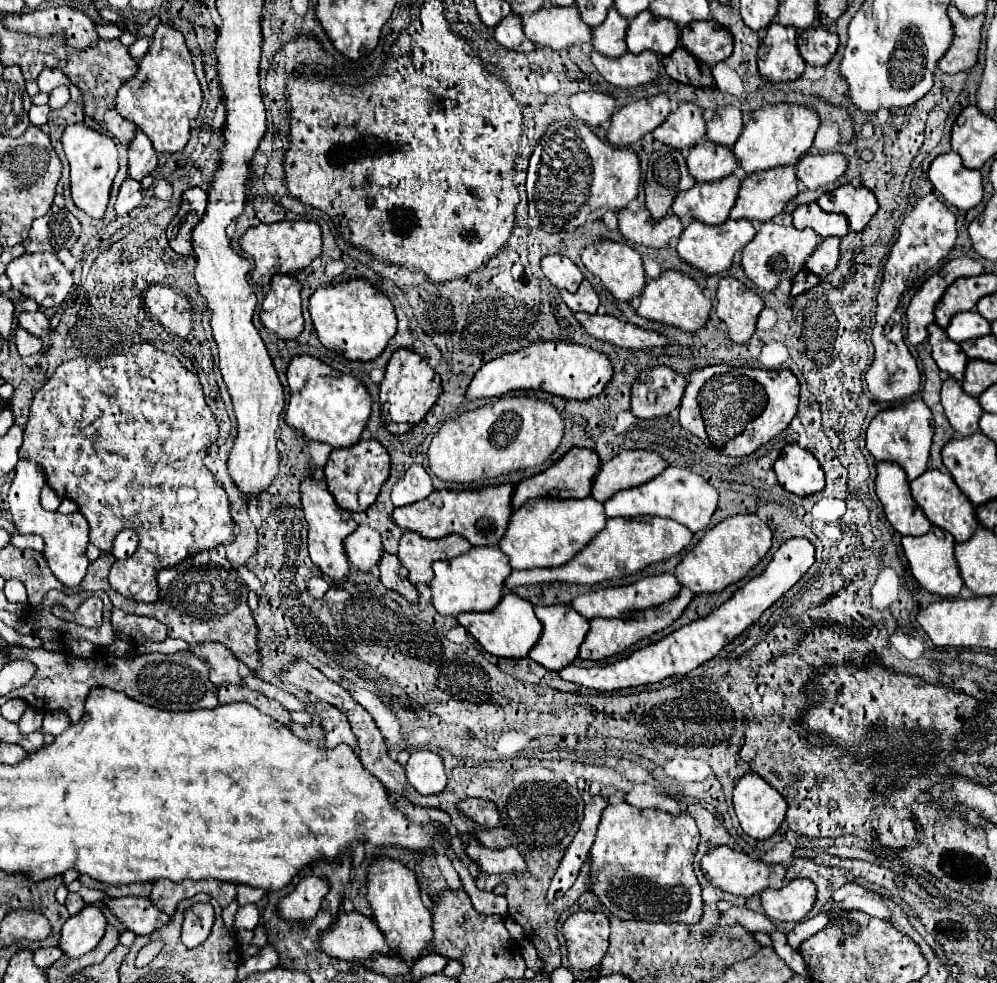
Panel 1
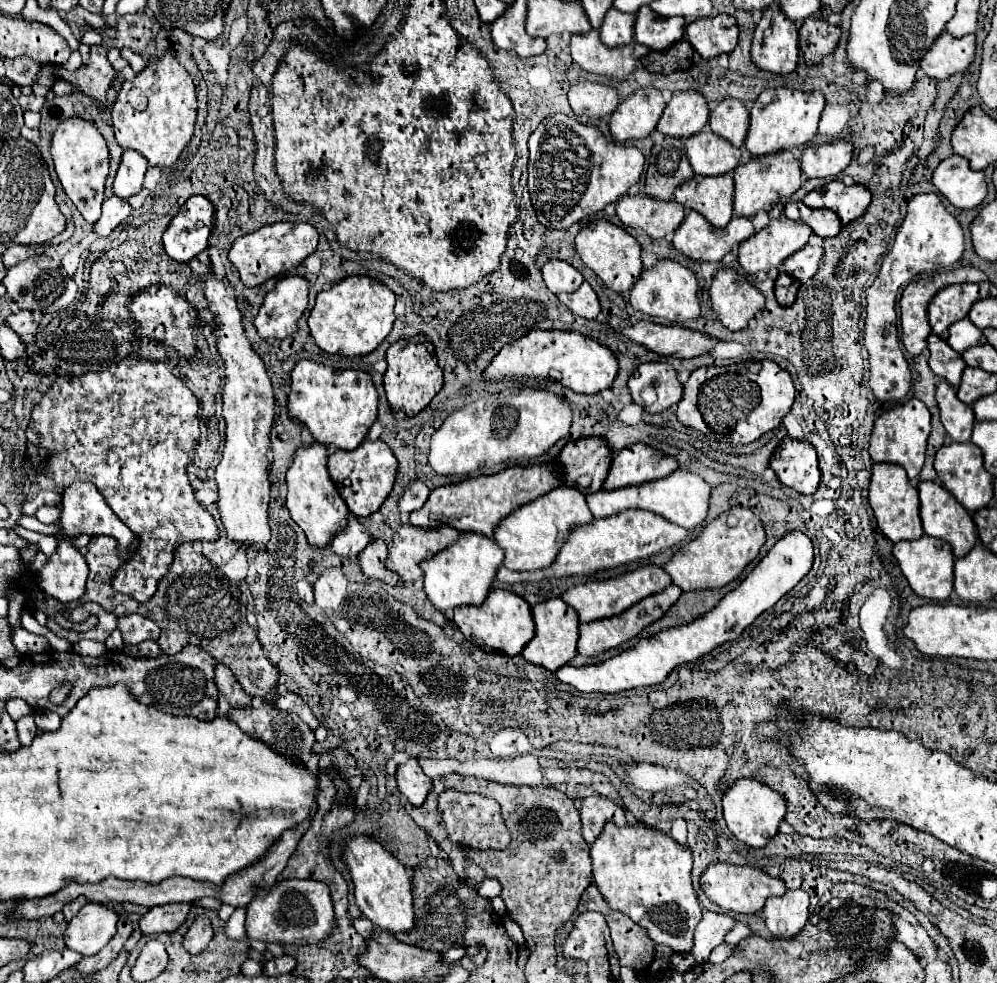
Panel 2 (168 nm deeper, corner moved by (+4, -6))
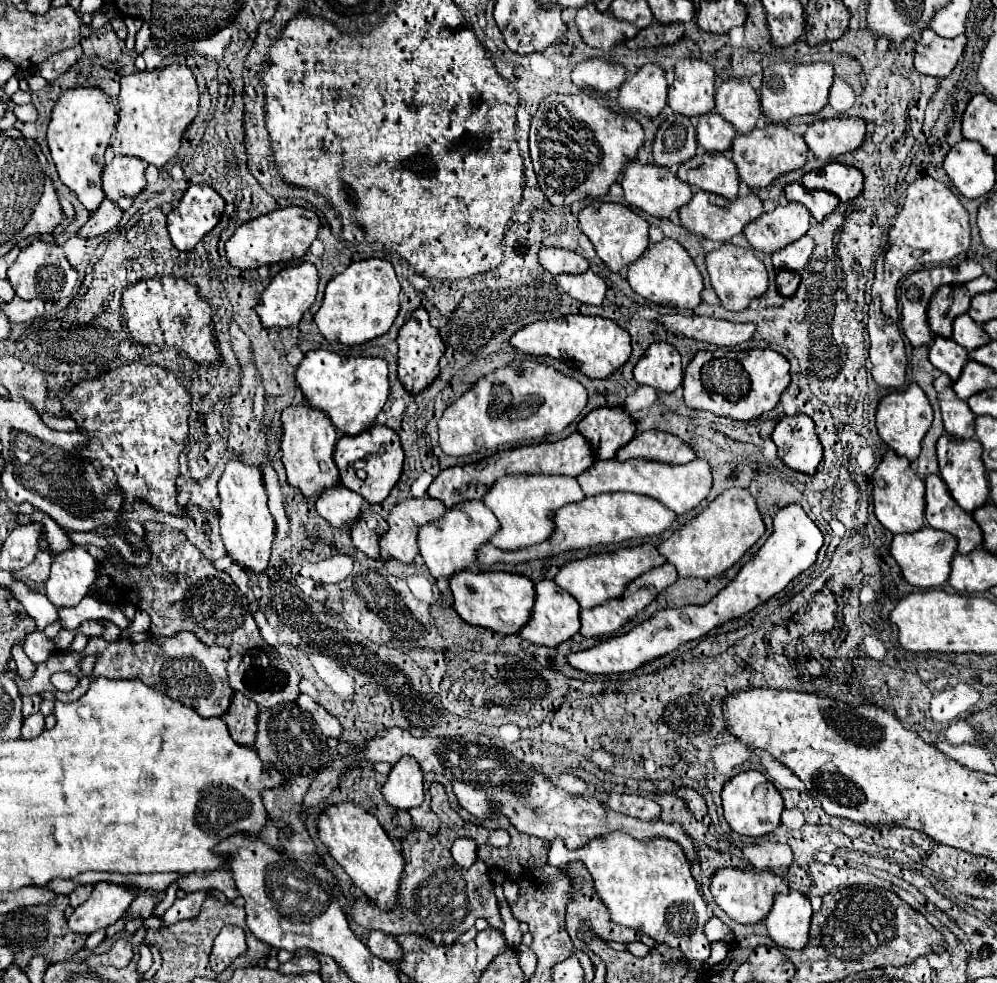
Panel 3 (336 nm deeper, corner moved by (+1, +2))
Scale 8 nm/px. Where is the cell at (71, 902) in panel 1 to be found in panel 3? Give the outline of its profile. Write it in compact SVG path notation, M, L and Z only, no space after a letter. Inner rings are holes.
M76 885L76 887L74 887L74 891L68 895L68 897L70 897L70 905L72 905L72 907L82 905L82 903L90 897L92 887L94 887L94 885Z

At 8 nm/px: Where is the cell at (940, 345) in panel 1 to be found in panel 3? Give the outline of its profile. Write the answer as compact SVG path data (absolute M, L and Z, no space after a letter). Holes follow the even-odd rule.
M944 337L934 339L934 345L930 347L930 363L942 373L946 373L952 381L960 377L960 371L966 361L968 361L968 351L960 347L956 341Z

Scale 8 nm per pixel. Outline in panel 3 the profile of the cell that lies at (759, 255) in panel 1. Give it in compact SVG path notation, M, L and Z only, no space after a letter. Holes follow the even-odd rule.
M800 203L778 205L770 213L762 213L760 219L744 227L744 235L758 251L774 253L788 243L798 241L810 229L810 211Z

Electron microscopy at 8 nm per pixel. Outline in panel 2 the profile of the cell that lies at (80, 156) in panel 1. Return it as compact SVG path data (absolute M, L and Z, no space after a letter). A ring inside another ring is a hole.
M79 117L67 119L59 123L59 127L53 133L51 155L53 155L57 177L67 197L73 201L73 205L79 209L79 213L87 223L95 223L101 215L103 189L109 173L109 149L103 135L89 121L83 121Z

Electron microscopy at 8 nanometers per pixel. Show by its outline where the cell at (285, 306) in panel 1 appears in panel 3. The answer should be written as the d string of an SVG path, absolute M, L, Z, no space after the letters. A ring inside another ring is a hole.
M298 263L298 265L288 265L280 273L276 273L268 287L260 293L258 297L258 315L262 319L262 325L266 329L280 329L280 327L296 327L302 319L302 315L310 309L310 305L316 299L316 289L318 289L318 271L312 263Z

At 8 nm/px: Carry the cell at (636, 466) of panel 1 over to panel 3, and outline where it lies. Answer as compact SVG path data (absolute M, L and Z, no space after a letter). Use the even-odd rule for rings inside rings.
M642 431L616 453L618 461L628 461L634 457L660 463L690 463L696 453L676 435L664 431Z

